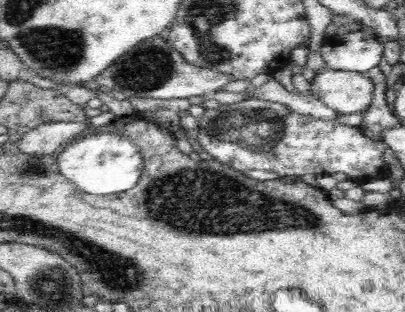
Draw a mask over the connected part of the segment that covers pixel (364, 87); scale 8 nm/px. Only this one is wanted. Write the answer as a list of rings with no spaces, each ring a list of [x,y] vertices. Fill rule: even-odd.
[[[322,70],[311,81],[309,93],[339,116],[359,113],[365,118],[373,104],[374,90],[373,81],[361,73]]]

